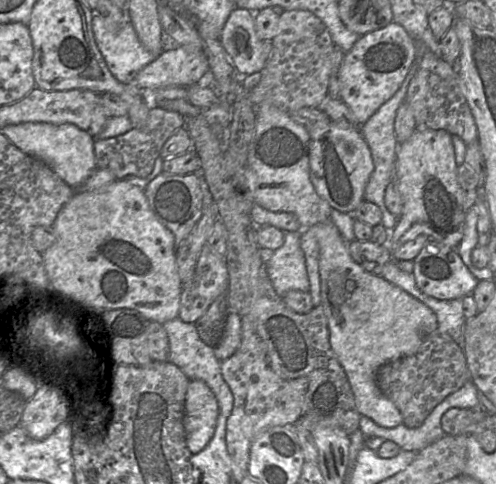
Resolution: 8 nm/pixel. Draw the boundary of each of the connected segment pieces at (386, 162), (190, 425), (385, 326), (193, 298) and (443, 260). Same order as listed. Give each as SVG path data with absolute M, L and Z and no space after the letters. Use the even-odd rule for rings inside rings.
M416 60L411 66L405 80L403 81L398 91L392 96L392 98L390 98L386 103L380 106L378 110L363 125L360 126L360 132L362 133L370 149L372 160L374 163L374 169L366 184L363 199L365 201L374 203L380 208L382 212L382 220L380 224L383 225L385 229L389 230L393 230L397 223L397 218L387 209L384 202L386 187L390 182L391 176L395 172L395 159L399 144L395 136L394 122L397 109L405 100L408 85L414 77L418 66L419 60Z
M190 380L185 397L183 424L186 444L195 455L207 447L214 436L219 416L218 401L201 380Z
M331 220L316 225L320 246L321 304L327 319L331 348L345 371L359 413L381 427L394 428L403 423L403 418L396 405L379 389L376 373L389 362L415 354L424 340L437 330L437 316L432 309L402 288L358 265L349 254L348 243Z
M205 245L198 257L194 276L182 285L178 318L186 323L195 323L220 295L228 289L228 270L224 257Z
M428 241L413 259L412 274L421 292L439 300L463 299L465 296L472 295L479 283L456 249L435 241Z

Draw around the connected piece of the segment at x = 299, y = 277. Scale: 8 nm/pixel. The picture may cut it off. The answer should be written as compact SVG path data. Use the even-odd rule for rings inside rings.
M285 232L283 245L273 252L266 252L266 271L280 297L289 290L309 292L310 289L300 233Z

